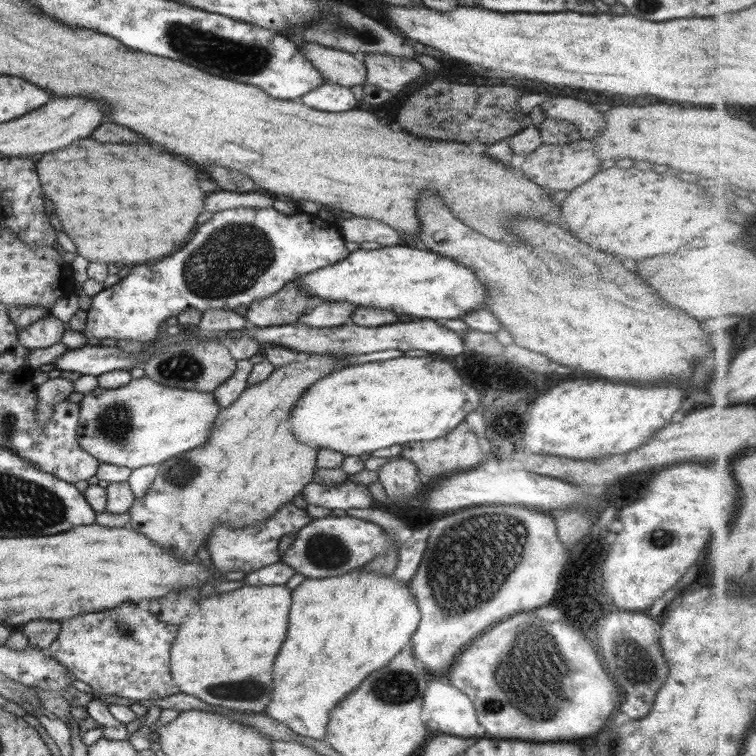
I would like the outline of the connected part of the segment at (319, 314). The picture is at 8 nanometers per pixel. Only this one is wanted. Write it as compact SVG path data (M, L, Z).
M324 301L312 310L306 309L299 318L299 324L316 328L342 326L350 323L355 307L346 301Z

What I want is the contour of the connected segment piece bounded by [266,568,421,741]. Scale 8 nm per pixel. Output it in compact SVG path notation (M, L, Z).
M363 568L324 579L306 578L291 590L291 600L286 640L274 660L274 692L266 706L266 714L301 737L324 741L330 710L354 692L368 674L384 668L402 648L410 646L421 612L408 583L398 583L393 576L368 573Z

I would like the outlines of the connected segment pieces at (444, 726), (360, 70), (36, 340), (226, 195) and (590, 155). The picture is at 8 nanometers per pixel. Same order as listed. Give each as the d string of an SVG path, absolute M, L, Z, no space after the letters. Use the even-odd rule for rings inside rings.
M428 682L423 706L427 723L438 728L438 732L460 738L484 738L484 727L477 720L474 703L450 683Z
M298 42L298 49L328 83L351 89L366 82L366 67L362 57L314 42Z
M52 314L41 318L26 327L18 329L20 344L29 348L50 348L61 342L62 334L66 331L66 325Z
M227 190L207 193L205 198L205 210L208 212L220 212L234 208L270 208L274 207L272 194L236 194Z
M578 139L578 141L563 145L542 144L526 156L521 170L526 173L528 179L547 191L567 190L570 192L600 172L601 160L598 155L594 154L594 148L596 145L586 139Z

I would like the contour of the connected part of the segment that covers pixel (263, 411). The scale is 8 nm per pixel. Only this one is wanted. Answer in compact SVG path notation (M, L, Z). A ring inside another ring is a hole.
M302 351L292 363L275 368L266 380L246 388L238 400L218 412L209 440L202 448L184 452L182 456L176 456L159 466L154 483L146 490L143 498L136 498L129 509L128 528L146 534L156 544L176 548L176 552L180 552L184 558L194 558L196 550L206 542L206 536L214 524L232 523L236 527L244 527L260 523L282 506L292 503L296 494L300 494L308 483L313 482L318 468L319 450L295 438L293 427L290 426L290 412L304 396L304 392L316 384L316 380L338 370L340 358L342 355Z

